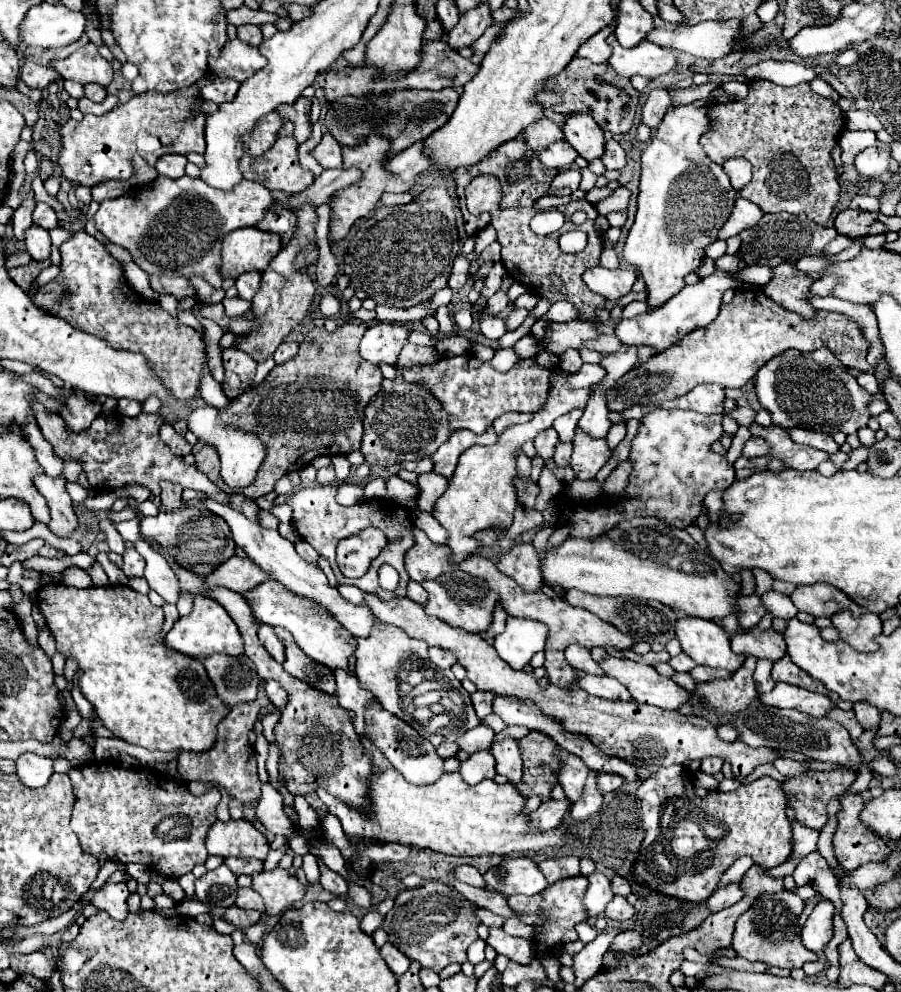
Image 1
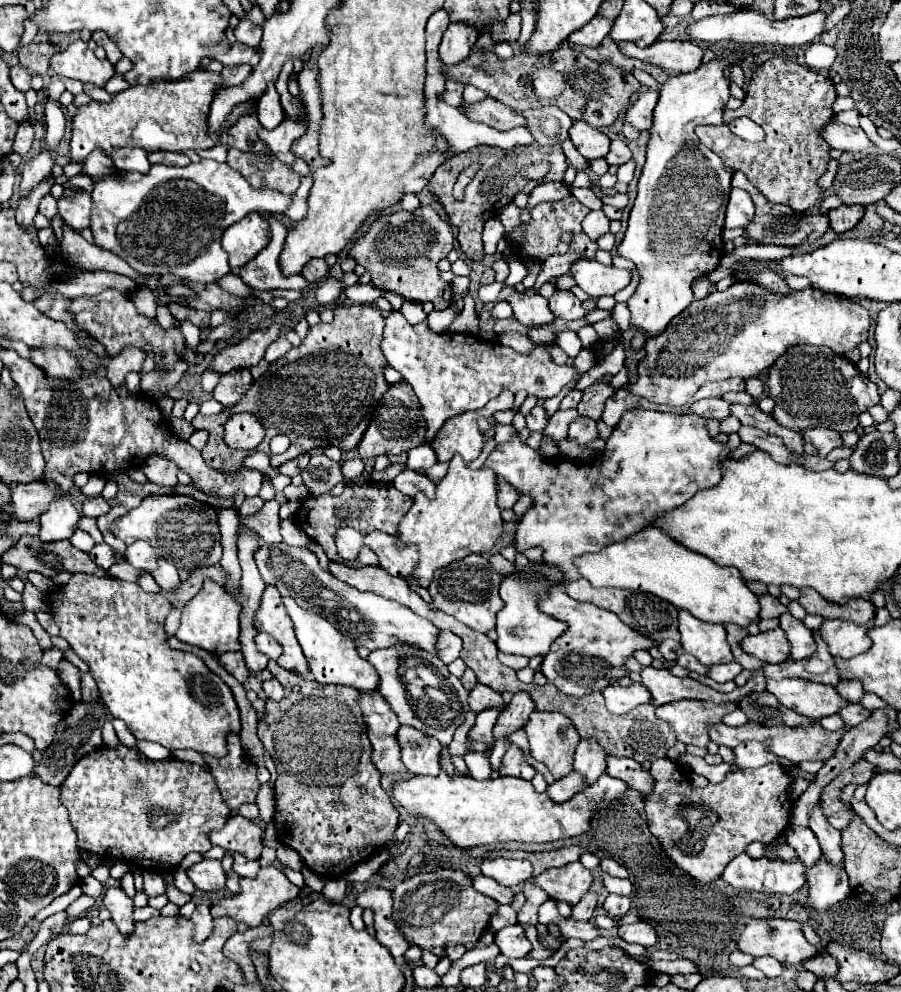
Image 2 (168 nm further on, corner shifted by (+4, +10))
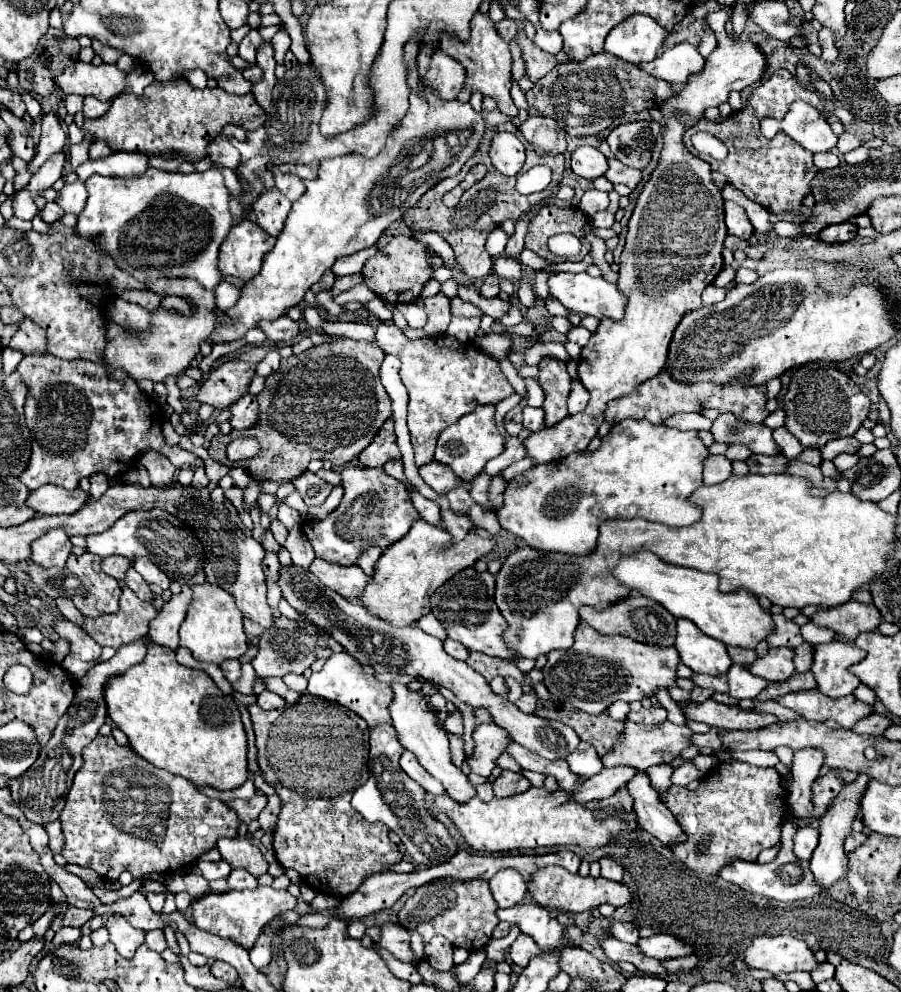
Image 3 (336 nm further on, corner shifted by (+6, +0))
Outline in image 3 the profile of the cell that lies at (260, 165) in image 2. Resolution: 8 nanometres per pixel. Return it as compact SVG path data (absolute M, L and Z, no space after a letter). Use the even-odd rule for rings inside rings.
M276 189L266 191L254 203L254 221L262 227L262 231L266 231L272 237L278 237L284 227L290 207L292 203L280 191Z

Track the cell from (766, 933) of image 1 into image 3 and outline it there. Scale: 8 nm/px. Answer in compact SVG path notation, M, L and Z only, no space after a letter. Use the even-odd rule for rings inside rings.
M792 935L778 937L758 937L744 953L744 961L752 969L764 969L770 973L790 973L790 971L812 971L818 961L804 941Z

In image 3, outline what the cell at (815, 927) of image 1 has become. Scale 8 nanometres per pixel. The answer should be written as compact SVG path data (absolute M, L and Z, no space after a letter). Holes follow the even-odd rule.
M858 775L856 781L848 783L842 787L842 791L832 799L828 811L818 819L818 831L820 831L820 841L818 841L818 847L814 849L812 853L812 859L810 859L810 869L816 877L816 883L822 887L822 891L826 893L826 889L836 883L840 877L844 877L846 873L846 865L848 865L848 857L842 849L844 845L844 839L848 837L848 833L852 831L852 821L856 819L856 815L860 813L860 801L862 801L862 795L866 791L866 785L868 785L868 777L866 775Z

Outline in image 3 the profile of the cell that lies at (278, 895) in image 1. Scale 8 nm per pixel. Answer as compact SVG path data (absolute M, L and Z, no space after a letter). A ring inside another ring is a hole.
M256 887L252 891L226 891L208 893L202 899L192 901L192 921L198 929L210 931L222 939L230 939L236 945L250 949L258 939L262 927L270 923L276 915L294 909L296 899L288 891L276 891L272 887Z

